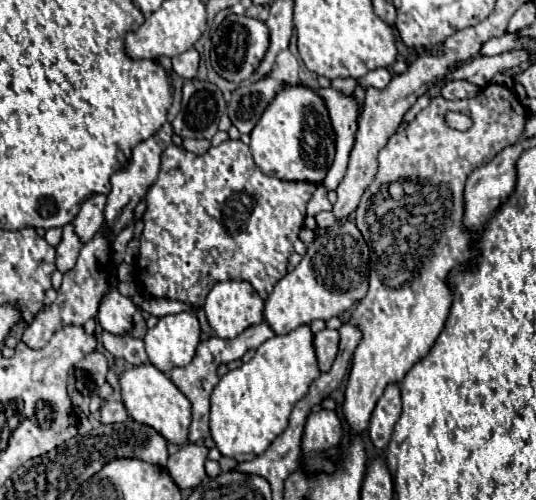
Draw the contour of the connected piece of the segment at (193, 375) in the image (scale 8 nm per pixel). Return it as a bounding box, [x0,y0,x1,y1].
[169,322,275,444]

